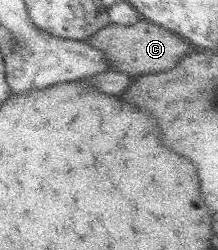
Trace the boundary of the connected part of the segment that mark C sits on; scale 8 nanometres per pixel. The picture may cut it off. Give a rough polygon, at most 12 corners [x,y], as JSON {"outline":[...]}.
{"outline":[[145,19],[107,25],[85,42],[111,70],[167,71],[200,50]]}

